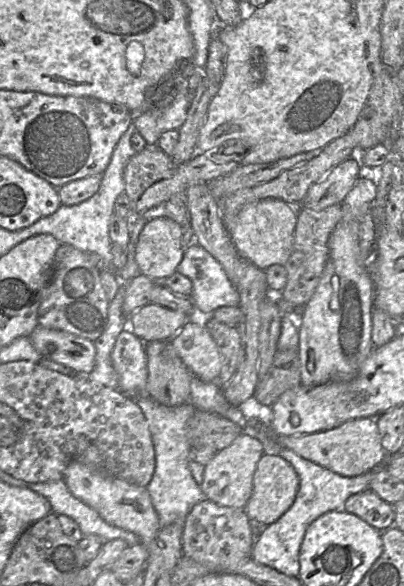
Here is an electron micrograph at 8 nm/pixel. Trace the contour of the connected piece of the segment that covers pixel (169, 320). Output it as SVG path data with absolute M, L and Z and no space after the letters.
M150 302L128 317L131 331L143 342L171 339L186 323L186 314Z

